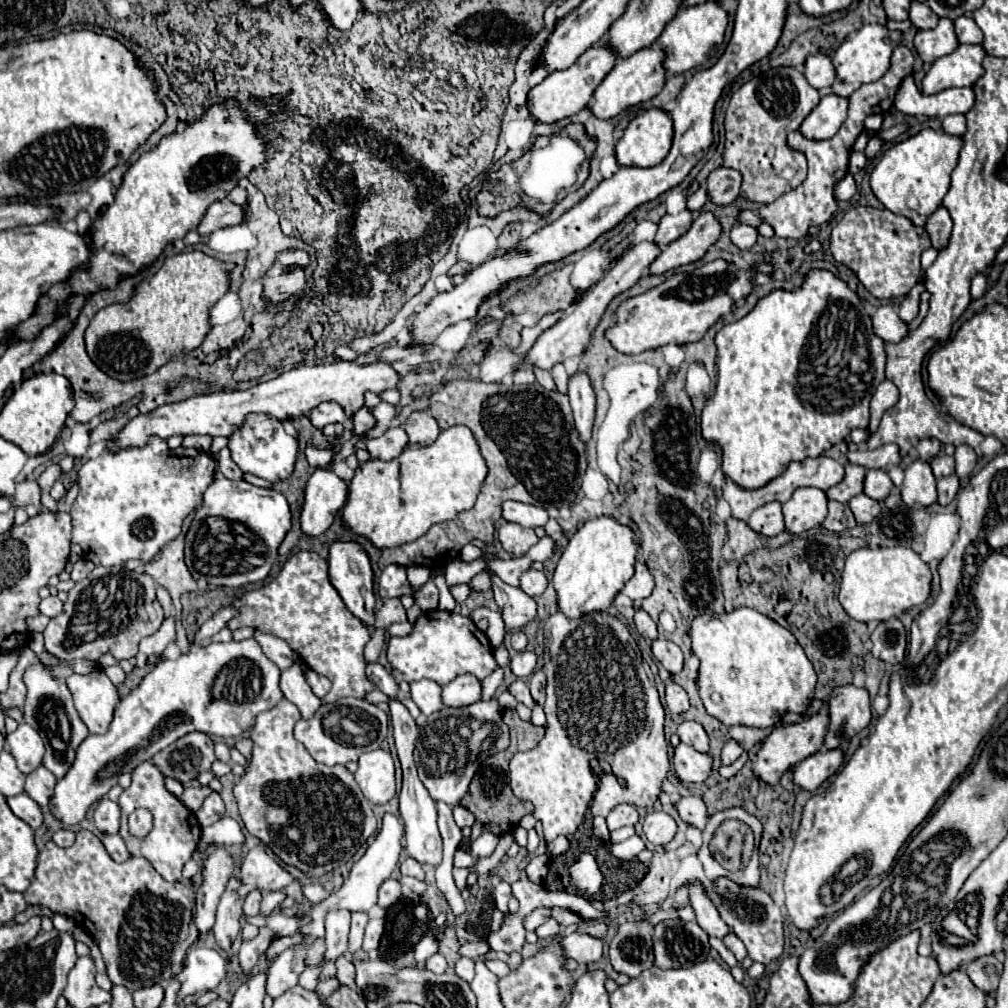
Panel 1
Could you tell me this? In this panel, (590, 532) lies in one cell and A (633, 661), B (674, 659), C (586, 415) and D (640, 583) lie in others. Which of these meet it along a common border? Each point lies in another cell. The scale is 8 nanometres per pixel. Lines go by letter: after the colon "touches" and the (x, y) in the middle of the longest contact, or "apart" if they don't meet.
A: touches (579, 617)
B: apart
C: apart
D: touches (631, 575)

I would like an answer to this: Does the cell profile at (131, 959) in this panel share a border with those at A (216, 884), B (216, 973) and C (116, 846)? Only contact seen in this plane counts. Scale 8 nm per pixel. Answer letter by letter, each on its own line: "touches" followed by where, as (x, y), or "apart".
A: touches (194, 903)
B: touches (184, 960)
C: touches (109, 853)

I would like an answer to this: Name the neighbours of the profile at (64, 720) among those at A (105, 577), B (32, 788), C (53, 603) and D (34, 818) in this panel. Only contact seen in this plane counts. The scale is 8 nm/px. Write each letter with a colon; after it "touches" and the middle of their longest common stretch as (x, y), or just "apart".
A: touches (51, 674)
B: touches (50, 771)
C: apart
D: apart

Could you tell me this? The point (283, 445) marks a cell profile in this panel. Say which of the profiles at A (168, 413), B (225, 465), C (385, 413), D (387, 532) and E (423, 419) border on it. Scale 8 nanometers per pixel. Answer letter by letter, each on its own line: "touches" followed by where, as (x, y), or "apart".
A: touches (253, 413)
B: touches (233, 460)
C: apart
D: apart
E: apart

